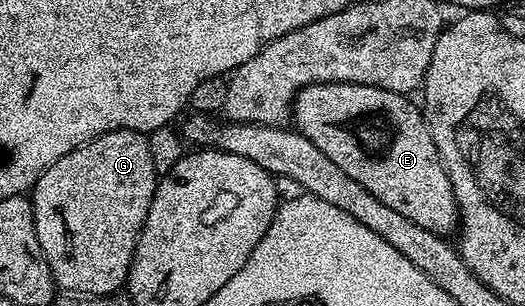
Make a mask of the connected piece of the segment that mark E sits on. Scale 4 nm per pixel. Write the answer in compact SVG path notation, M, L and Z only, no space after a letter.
M318 82L300 90L295 97L293 126L313 140L313 144L317 144L317 148L321 148L321 152L325 152L325 156L337 164L337 168L345 171L352 180L357 180L365 192L373 192L381 204L393 208L393 212L401 212L401 216L413 220L413 224L429 228L429 232L451 236L459 225L459 205L422 109L416 103L414 106L411 100L408 95L389 92L380 86L356 82Z

